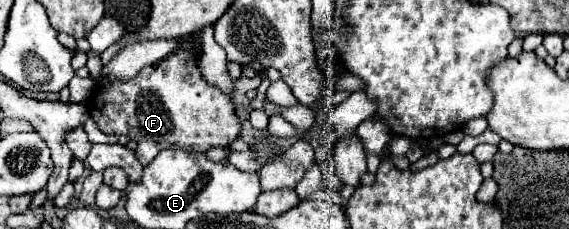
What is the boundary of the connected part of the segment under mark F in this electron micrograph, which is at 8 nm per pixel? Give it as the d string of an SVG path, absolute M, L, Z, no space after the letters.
M181 48L167 56L167 60L143 68L129 82L115 82L109 88L99 90L93 96L93 102L95 104L89 104L89 114L101 132L135 140L135 156L143 166L165 148L193 152L207 152L217 146L225 148L241 130L231 98L203 80L197 56L191 48Z

